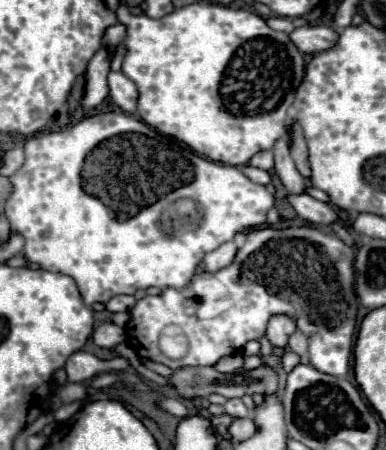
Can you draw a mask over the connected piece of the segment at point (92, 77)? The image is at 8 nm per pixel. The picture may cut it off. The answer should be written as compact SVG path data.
M102 46L90 60L86 70L86 94L82 98L84 108L94 108L102 104L102 100L108 96L110 62L112 62L112 52L106 46Z

